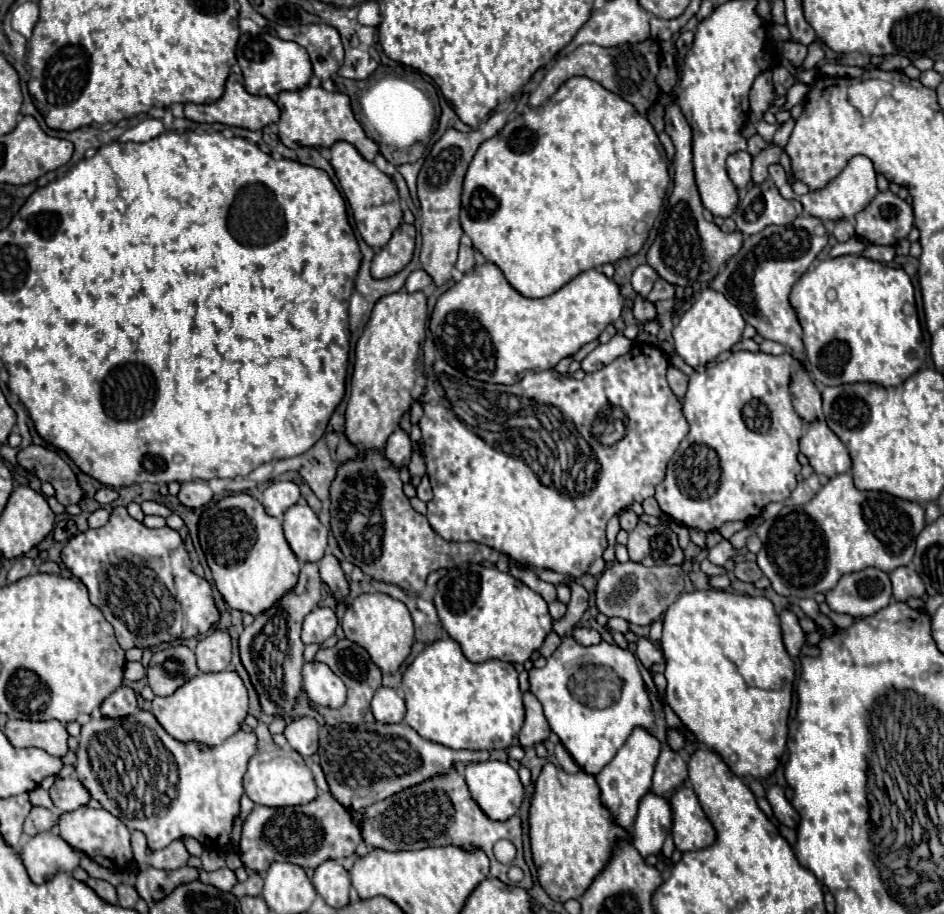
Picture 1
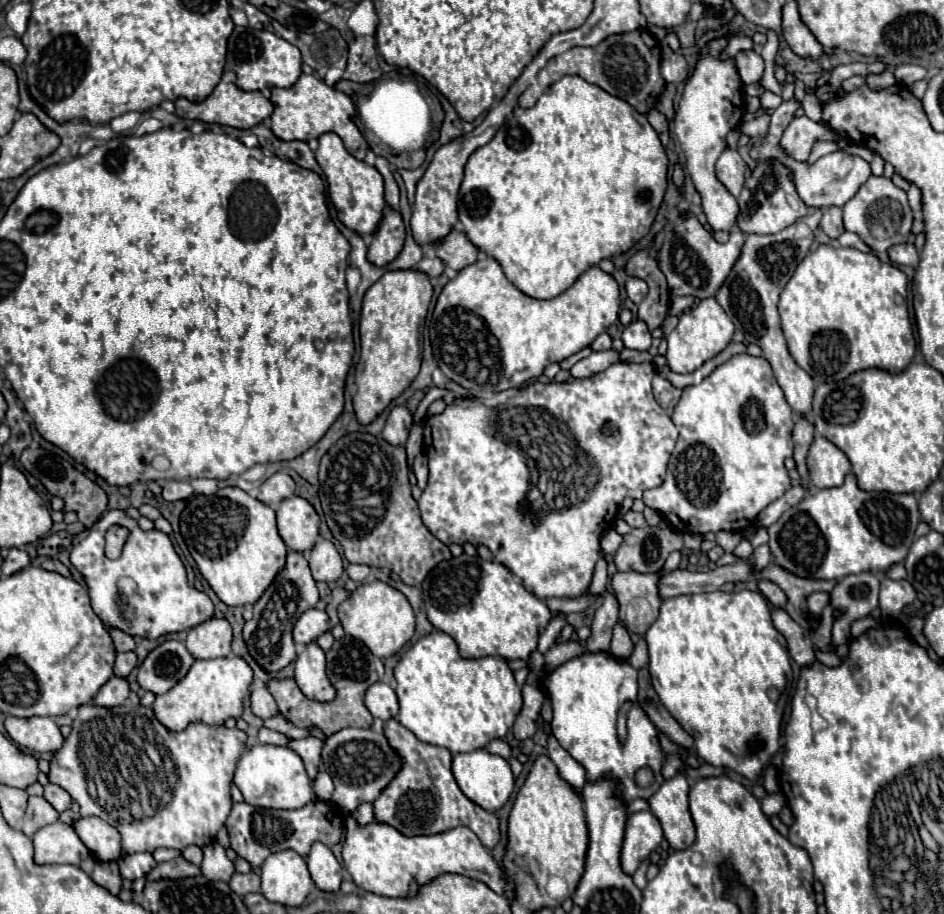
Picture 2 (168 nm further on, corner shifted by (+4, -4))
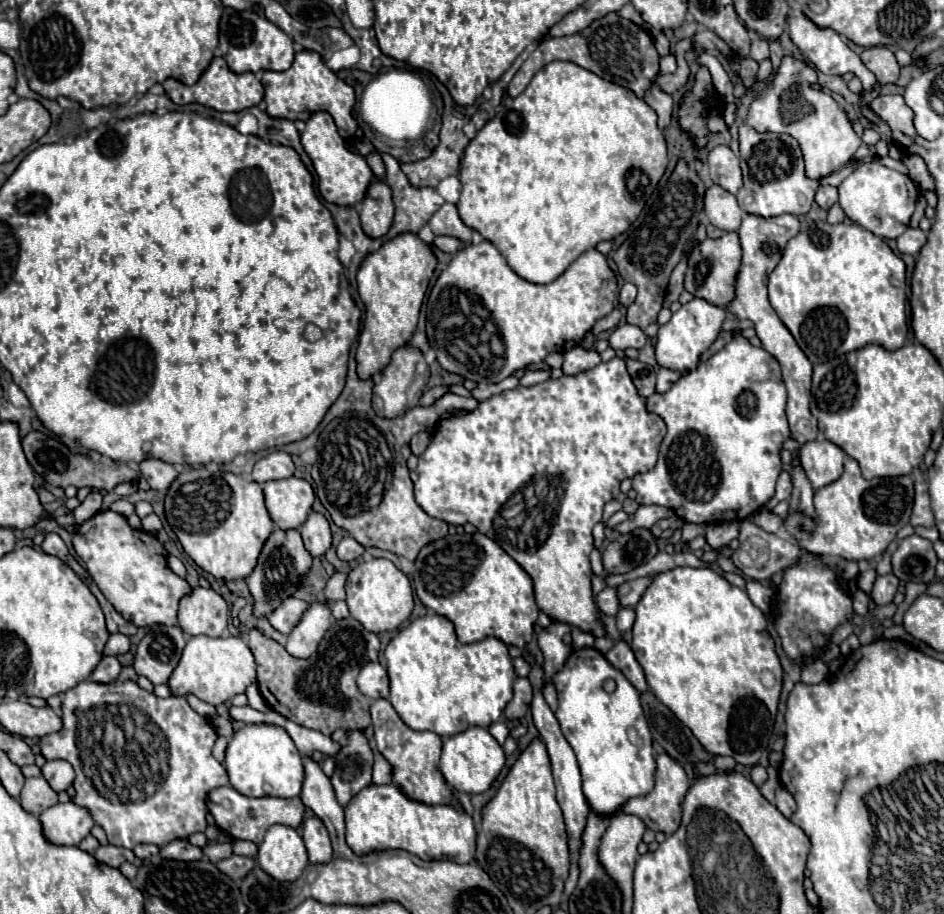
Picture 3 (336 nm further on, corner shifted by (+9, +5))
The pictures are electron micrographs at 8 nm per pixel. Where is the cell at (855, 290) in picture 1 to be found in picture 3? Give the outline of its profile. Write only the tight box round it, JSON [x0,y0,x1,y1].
[769,222,905,364]

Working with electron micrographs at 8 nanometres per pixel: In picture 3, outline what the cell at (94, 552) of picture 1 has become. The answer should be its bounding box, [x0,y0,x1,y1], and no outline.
[73,510,191,626]

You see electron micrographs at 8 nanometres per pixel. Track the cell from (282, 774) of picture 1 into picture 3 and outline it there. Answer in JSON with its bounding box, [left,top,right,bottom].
[225,724,305,798]

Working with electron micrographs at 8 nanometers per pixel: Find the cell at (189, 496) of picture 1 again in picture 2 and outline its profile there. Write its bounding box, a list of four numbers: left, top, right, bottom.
[160,481,194,501]

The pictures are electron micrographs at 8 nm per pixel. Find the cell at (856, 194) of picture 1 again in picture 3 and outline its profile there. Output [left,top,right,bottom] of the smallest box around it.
[747,56,861,180]

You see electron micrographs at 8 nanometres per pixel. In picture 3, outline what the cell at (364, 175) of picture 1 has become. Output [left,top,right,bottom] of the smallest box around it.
[301,112,373,206]

